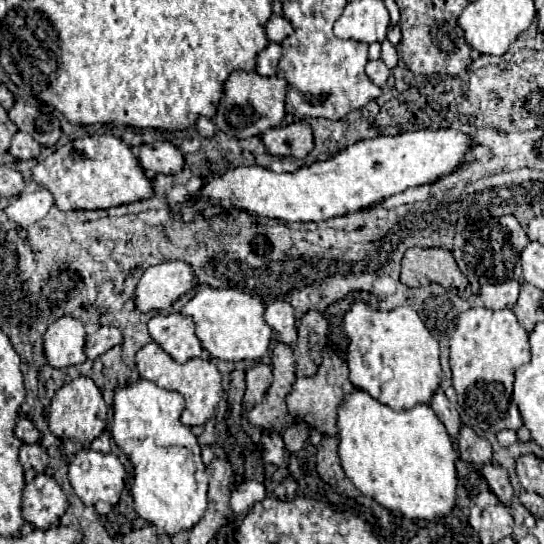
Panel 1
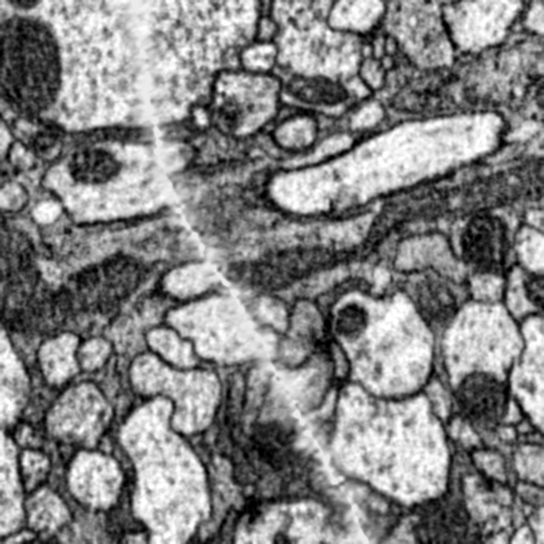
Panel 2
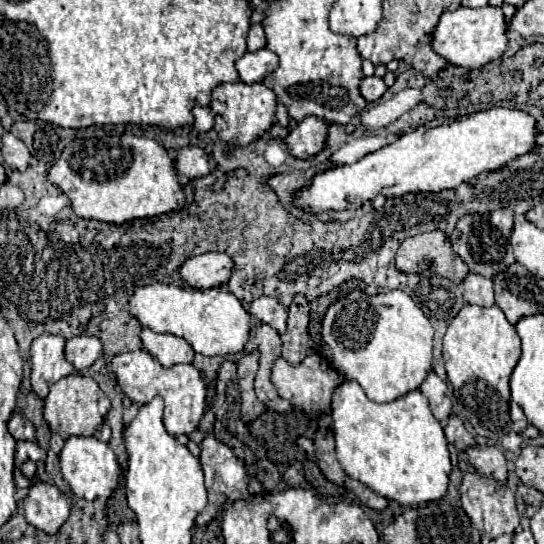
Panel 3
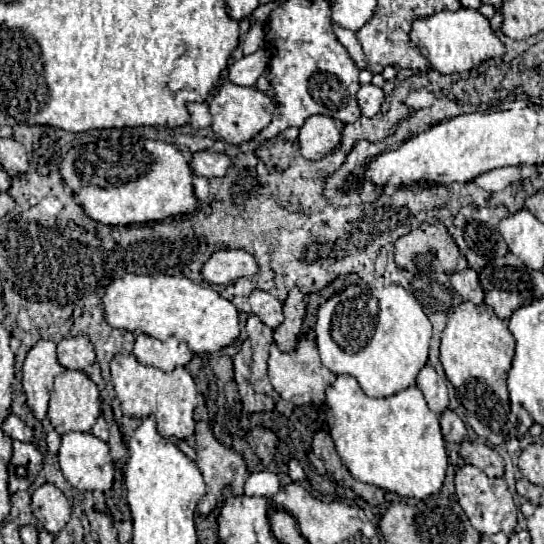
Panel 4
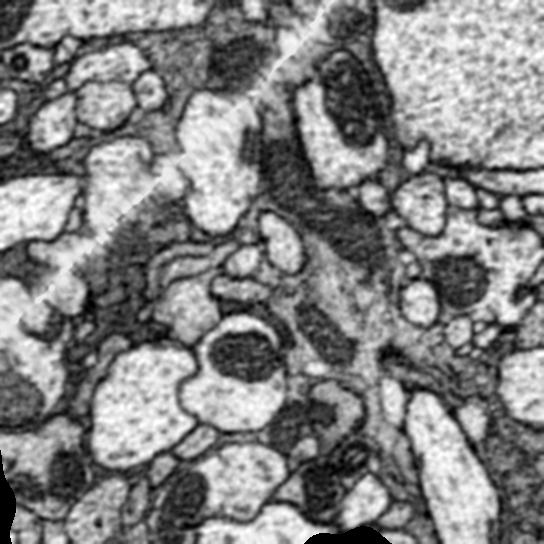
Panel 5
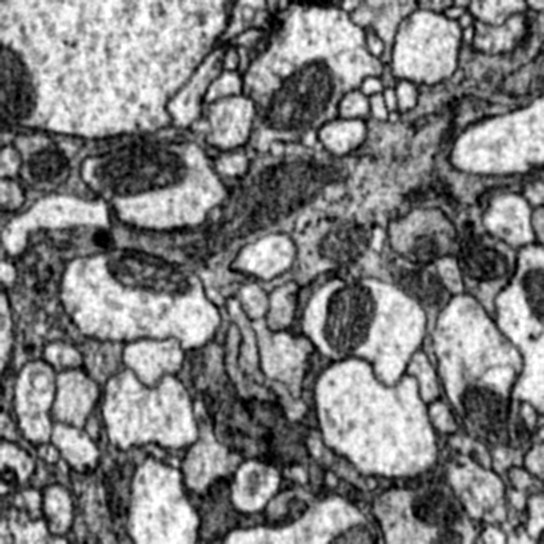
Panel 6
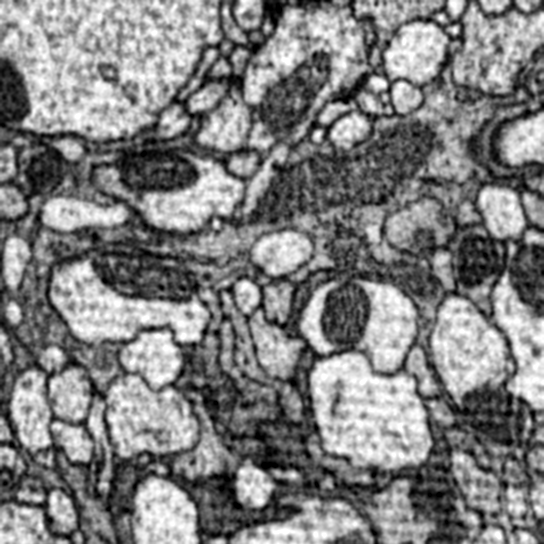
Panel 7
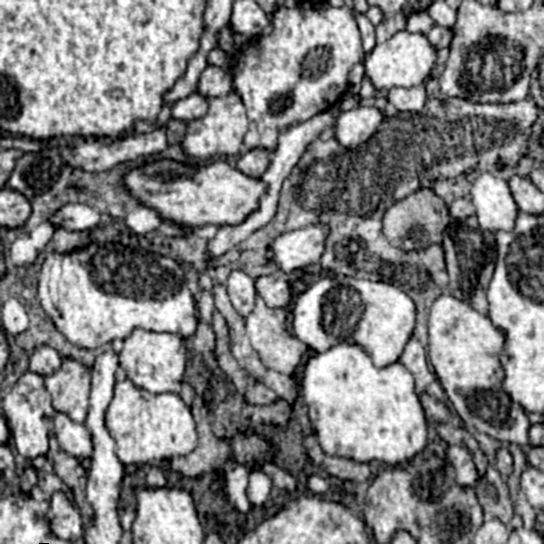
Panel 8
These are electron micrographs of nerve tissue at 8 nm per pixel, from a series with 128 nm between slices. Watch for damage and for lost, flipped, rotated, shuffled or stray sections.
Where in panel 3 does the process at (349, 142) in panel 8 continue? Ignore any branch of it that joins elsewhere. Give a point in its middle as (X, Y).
(305, 141)

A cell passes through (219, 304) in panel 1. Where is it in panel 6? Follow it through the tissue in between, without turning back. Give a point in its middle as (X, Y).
(114, 295)

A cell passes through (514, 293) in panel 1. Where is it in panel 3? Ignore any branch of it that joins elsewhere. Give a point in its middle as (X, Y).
(479, 290)

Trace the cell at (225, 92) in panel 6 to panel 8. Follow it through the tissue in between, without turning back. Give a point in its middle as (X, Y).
(194, 107)

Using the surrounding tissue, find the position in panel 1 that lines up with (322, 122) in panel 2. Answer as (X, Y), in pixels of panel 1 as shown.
(325, 128)

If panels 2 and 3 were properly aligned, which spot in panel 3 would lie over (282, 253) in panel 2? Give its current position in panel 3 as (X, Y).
(285, 259)

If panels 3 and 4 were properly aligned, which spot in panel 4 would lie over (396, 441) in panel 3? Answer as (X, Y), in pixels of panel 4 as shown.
(396, 441)

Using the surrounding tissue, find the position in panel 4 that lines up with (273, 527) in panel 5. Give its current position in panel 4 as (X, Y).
(526, 324)

